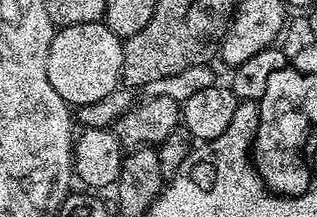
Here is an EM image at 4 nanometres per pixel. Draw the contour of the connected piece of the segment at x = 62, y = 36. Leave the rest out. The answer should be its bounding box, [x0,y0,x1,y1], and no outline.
[46,22,124,106]

